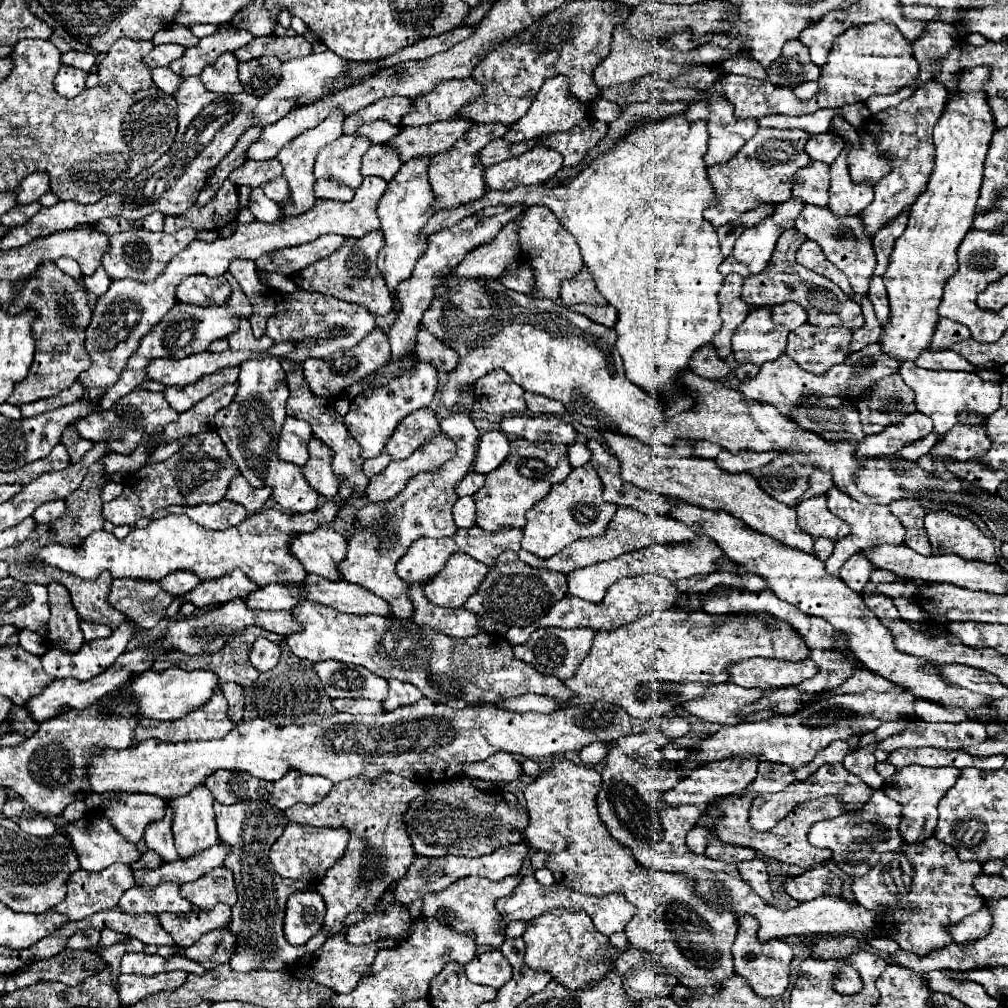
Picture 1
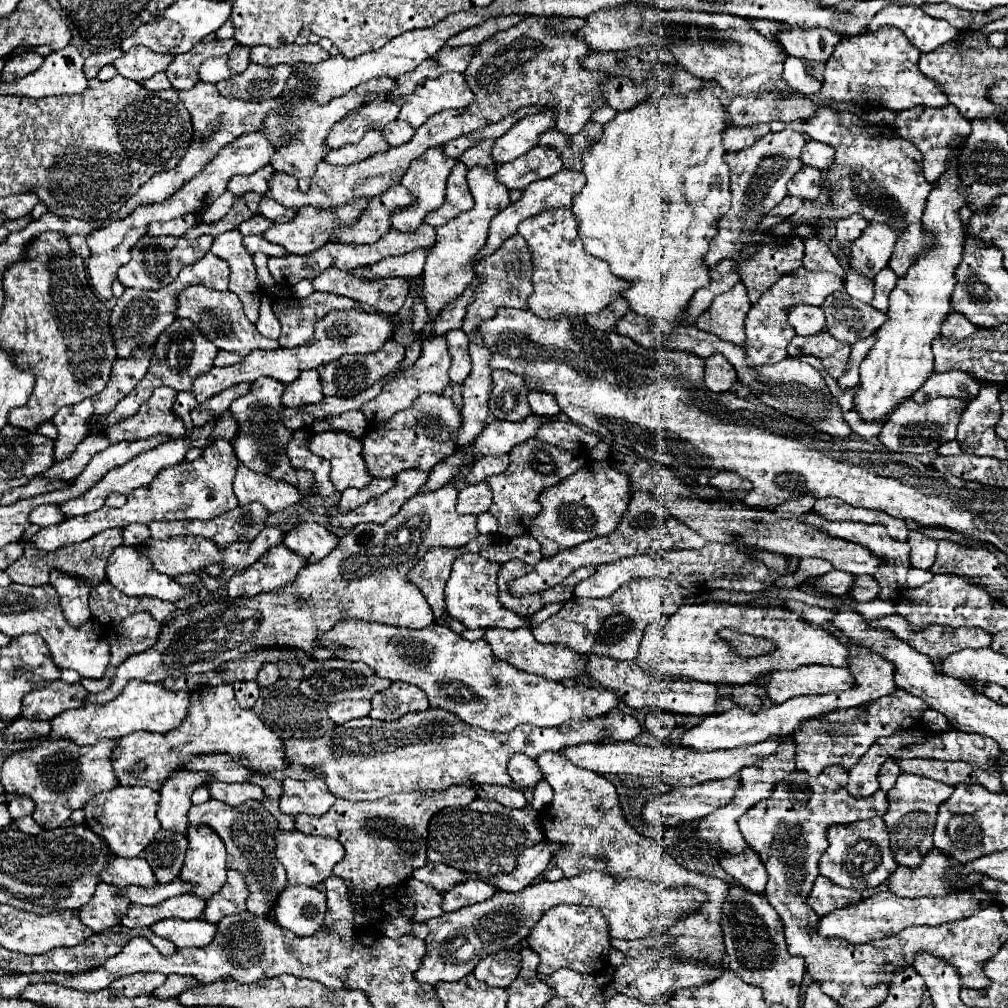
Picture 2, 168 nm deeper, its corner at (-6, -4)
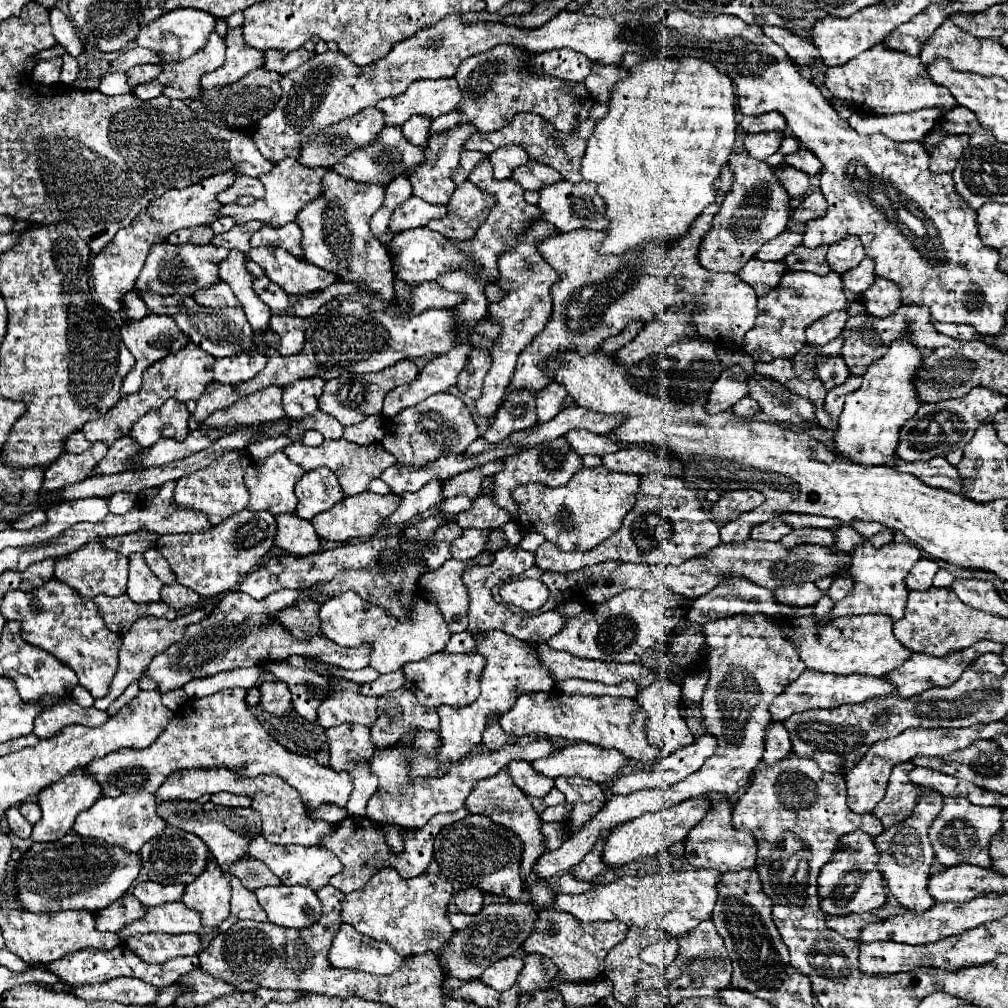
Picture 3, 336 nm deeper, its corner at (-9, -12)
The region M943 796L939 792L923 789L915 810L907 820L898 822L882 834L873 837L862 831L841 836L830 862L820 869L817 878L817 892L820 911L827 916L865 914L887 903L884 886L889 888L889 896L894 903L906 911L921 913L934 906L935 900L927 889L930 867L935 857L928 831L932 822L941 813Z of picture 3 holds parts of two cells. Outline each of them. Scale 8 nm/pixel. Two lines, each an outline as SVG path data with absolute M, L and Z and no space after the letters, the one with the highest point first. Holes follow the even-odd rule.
M923 789L918 802L915 803L914 813L907 820L898 822L890 829L883 830L879 836L873 837L879 853L878 872L884 876L890 898L894 896L892 899L894 903L913 913L926 911L935 904L927 889L928 878L931 876L930 867L935 857L928 831L938 813L941 813L942 798L939 792Z
M862 831L841 836L830 862L820 869L817 878L817 892L820 911L827 916L846 916L847 914L865 914L887 903L889 897L884 894L886 881L878 872L879 853L874 845L873 836Z

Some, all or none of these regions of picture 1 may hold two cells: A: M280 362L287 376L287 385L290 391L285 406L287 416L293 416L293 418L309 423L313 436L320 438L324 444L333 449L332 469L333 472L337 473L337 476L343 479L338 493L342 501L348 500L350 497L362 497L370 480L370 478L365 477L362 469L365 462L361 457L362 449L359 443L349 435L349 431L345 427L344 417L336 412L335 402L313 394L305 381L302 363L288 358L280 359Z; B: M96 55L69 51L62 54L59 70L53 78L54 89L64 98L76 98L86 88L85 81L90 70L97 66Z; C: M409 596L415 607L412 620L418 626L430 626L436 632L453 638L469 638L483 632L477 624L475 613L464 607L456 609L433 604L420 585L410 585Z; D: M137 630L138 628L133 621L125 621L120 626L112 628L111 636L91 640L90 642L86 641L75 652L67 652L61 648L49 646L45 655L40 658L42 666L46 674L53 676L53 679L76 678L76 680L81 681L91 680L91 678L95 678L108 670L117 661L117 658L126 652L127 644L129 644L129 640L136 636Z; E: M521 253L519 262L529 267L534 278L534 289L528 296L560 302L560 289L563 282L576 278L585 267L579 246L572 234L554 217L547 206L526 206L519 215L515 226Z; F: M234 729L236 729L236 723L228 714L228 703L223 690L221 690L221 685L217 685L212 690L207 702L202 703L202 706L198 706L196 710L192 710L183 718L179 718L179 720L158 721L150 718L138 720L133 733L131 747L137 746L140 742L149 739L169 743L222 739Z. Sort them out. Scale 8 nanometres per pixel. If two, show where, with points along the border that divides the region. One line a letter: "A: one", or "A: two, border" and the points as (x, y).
A: one
B: two, border (62, 63), (66, 62), (69, 65), (83, 69), (87, 73)
C: one
D: one
E: one
F: one

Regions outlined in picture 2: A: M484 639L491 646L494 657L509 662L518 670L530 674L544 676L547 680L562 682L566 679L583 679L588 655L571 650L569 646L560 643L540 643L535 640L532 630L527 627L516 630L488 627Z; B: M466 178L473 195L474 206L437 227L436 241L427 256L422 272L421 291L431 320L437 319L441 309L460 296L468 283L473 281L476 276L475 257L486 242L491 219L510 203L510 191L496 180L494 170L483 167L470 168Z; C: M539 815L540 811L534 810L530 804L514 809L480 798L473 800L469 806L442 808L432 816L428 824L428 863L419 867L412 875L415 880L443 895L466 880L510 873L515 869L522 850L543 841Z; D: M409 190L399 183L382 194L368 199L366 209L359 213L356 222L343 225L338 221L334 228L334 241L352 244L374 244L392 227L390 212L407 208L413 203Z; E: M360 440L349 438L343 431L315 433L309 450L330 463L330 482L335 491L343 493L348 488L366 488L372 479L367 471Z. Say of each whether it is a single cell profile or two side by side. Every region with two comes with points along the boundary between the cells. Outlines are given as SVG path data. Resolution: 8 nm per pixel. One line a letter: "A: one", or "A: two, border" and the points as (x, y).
A: one
B: one
C: two, border (428, 862), (446, 863), (455, 868), (474, 870), (480, 876)
D: one
E: one

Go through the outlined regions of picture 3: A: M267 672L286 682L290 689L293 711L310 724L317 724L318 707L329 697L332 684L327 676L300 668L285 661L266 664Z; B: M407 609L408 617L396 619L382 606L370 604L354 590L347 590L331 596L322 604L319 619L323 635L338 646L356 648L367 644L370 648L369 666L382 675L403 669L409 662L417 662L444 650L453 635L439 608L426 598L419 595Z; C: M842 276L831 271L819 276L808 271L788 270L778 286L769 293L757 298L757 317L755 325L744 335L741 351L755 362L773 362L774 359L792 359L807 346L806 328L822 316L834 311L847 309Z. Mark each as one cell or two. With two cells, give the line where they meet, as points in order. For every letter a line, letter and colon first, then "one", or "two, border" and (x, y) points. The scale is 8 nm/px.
A: one
B: one
C: one

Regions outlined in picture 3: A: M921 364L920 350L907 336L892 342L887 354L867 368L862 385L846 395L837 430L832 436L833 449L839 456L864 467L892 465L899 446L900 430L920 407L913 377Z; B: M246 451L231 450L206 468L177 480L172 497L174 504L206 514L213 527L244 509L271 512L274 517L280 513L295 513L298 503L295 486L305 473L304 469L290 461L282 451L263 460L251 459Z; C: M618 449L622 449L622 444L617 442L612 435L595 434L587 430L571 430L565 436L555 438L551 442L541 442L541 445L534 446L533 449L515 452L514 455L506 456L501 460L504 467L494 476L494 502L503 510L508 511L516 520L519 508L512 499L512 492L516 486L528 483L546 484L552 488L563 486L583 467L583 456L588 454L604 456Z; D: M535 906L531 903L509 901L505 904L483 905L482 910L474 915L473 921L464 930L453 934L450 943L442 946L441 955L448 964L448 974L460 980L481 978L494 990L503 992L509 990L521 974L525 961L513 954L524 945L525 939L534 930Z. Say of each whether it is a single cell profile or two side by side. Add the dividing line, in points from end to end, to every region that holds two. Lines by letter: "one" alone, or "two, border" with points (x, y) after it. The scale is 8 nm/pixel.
A: one
B: two, border (251, 459), (246, 466), (243, 476), (245, 488), (249, 493), (247, 508)
C: two, border (565, 436), (570, 448), (582, 456)
D: two, border (512, 956), (507, 955), (496, 959), (481, 974), (481, 977)

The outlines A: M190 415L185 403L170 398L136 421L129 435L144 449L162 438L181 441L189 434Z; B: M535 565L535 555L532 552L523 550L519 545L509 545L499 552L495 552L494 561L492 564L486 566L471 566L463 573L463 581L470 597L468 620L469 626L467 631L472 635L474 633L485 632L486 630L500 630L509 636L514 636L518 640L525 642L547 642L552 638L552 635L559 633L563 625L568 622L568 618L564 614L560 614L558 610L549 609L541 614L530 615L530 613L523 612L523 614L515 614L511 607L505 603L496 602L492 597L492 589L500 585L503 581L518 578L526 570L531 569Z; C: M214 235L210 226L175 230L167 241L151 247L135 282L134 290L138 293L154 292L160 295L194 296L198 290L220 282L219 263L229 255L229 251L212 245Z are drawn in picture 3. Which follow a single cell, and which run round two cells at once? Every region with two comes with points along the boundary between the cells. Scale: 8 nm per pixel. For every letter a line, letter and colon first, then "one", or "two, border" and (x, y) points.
A: one
B: one
C: two, border (166, 241), (174, 244), (211, 243)

